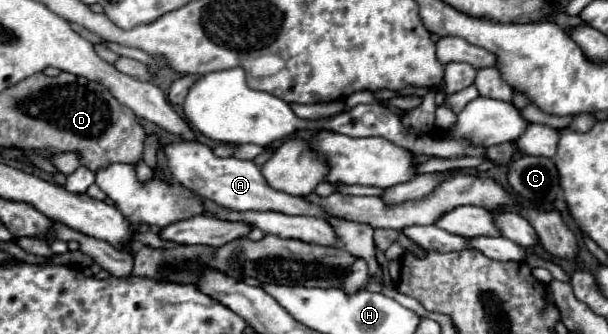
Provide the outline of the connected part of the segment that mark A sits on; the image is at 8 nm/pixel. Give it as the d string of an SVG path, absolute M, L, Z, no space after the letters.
M180 140L180 142L164 144L162 152L166 156L166 166L174 182L182 184L184 188L192 190L194 194L202 198L216 202L222 208L236 210L236 212L274 210L274 212L294 214L294 216L314 216L314 218L324 218L324 220L332 218L332 214L326 212L322 206L312 204L302 196L292 196L292 194L284 194L284 192L276 192L274 188L268 188L256 164L248 160L238 160L238 158L212 156L212 150L198 140Z

